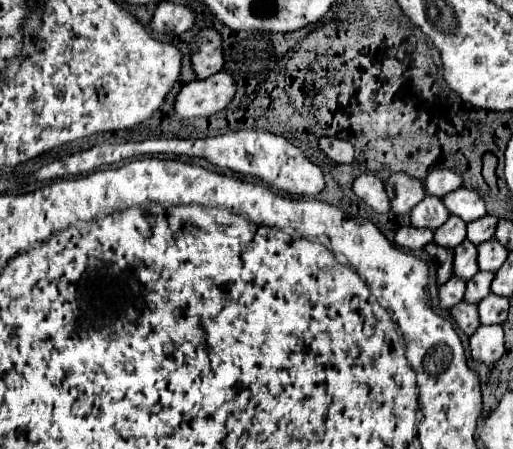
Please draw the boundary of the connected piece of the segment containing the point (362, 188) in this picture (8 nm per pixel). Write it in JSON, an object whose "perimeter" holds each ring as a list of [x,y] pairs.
{"perimeter":[[[360,175],[354,181],[354,193],[368,203],[372,209],[376,209],[378,213],[388,213],[390,211],[390,197],[386,195],[384,189],[384,181],[378,175]]]}

